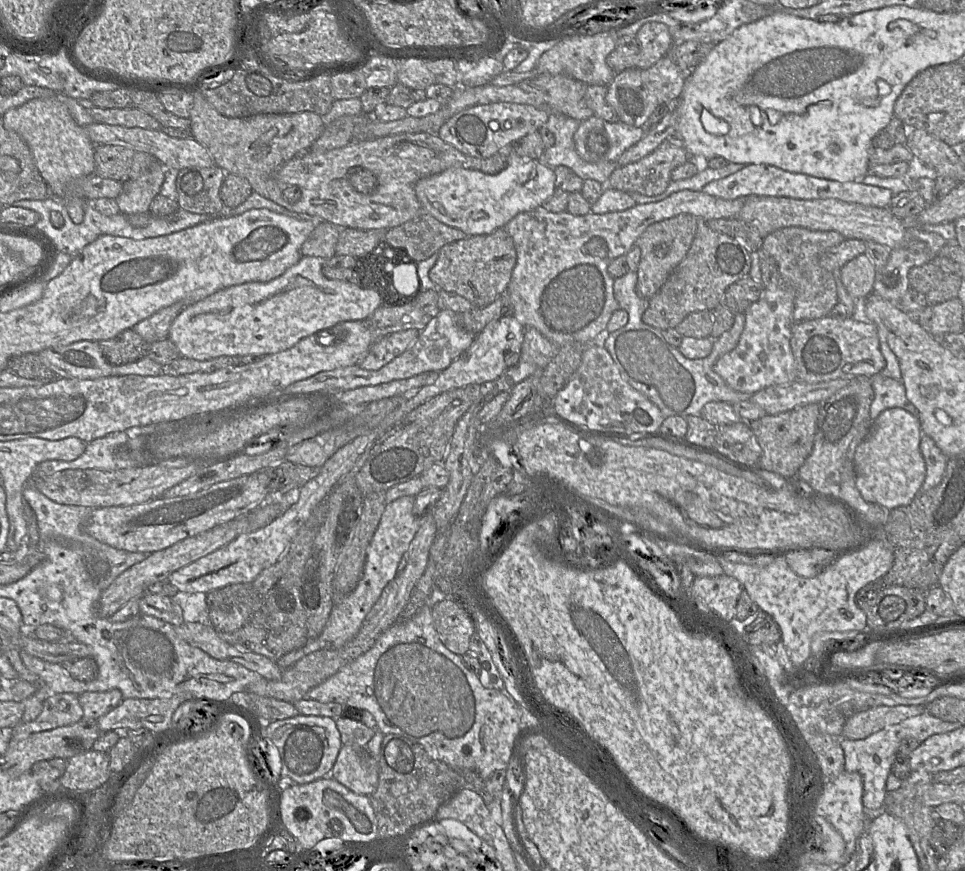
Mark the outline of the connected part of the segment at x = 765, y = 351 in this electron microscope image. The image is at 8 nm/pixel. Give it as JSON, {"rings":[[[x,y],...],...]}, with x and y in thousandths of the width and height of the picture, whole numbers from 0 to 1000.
{"rings":[[[808,319],[803,333],[793,332],[787,344],[772,357],[772,374],[765,396],[746,410],[739,424],[760,448],[781,452],[801,442],[816,442],[826,436],[825,418],[820,402],[821,361],[824,332]]]}

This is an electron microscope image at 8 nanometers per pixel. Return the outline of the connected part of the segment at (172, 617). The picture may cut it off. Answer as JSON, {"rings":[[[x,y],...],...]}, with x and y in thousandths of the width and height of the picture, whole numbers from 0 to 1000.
{"rings":[[[149,681],[144,690],[144,699],[146,705],[159,707],[179,719],[191,714],[189,698],[178,685]]]}

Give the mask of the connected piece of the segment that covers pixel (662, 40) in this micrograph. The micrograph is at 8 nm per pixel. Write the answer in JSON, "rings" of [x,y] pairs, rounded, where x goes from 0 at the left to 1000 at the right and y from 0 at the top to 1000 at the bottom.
{"rings":[[[683,25],[669,26],[659,41],[663,49],[663,70],[660,79],[673,79],[697,54],[697,45],[692,31]]]}

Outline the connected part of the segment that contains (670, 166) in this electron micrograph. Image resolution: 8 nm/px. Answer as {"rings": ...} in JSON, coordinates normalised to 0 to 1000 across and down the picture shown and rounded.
{"rings":[[[703,155],[689,160],[678,173],[660,186],[639,192],[632,201],[628,215],[649,222],[680,225],[687,222],[695,209],[695,197],[716,183],[709,163]]]}

